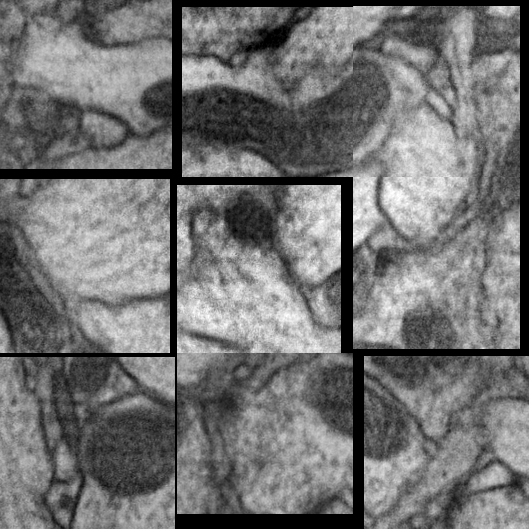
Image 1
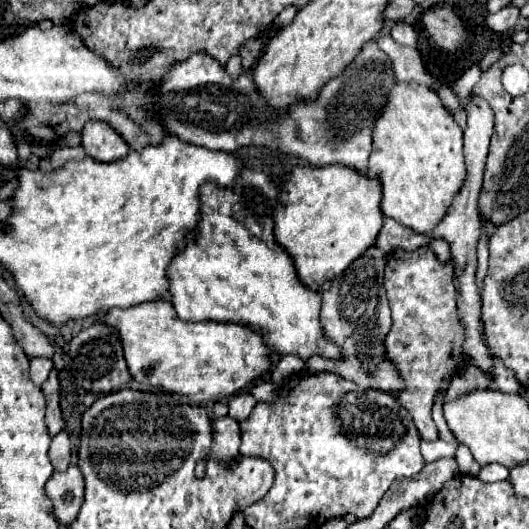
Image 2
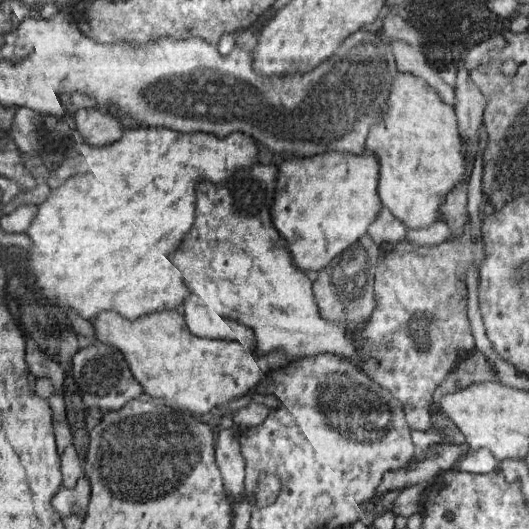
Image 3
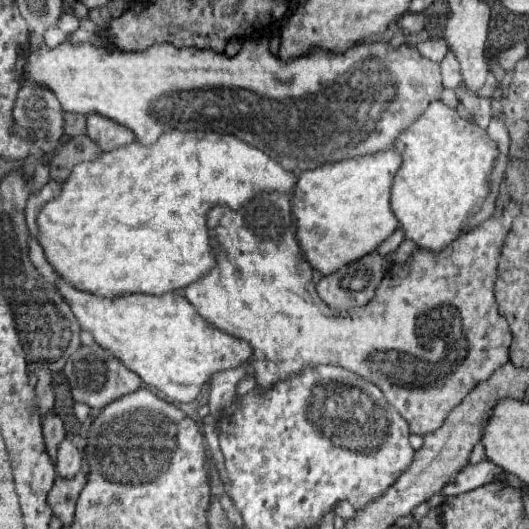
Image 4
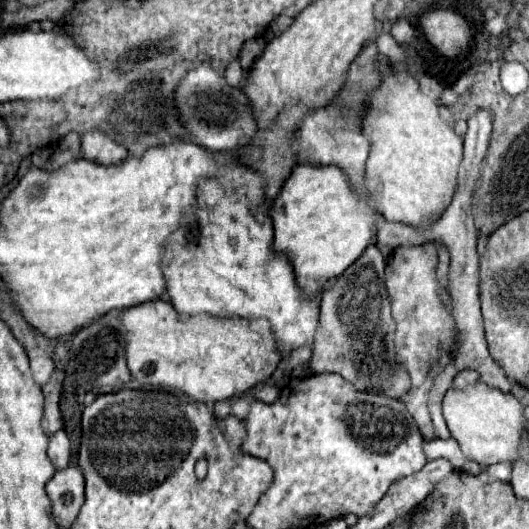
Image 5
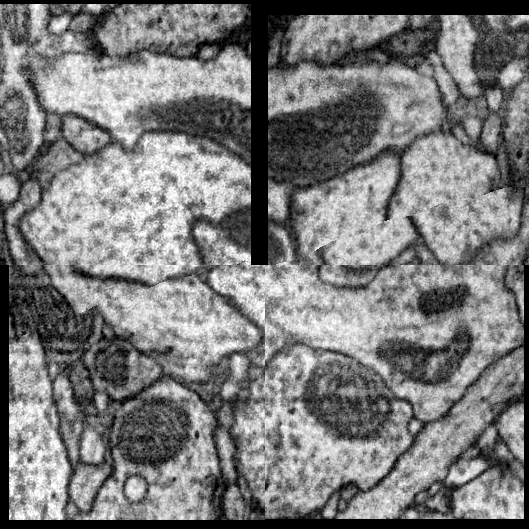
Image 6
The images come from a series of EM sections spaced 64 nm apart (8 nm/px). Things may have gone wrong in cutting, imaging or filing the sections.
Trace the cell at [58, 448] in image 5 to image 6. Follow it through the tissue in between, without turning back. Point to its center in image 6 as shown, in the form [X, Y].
[93, 449]

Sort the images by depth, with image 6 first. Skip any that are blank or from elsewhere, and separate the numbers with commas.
6, 4, 1, 3, 2, 5

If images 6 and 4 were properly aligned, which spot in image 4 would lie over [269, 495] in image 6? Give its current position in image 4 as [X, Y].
[264, 509]

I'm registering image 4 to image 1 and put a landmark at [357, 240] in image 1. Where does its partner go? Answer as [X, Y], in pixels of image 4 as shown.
[366, 244]

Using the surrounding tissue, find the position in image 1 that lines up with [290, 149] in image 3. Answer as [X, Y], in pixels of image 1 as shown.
[303, 168]

